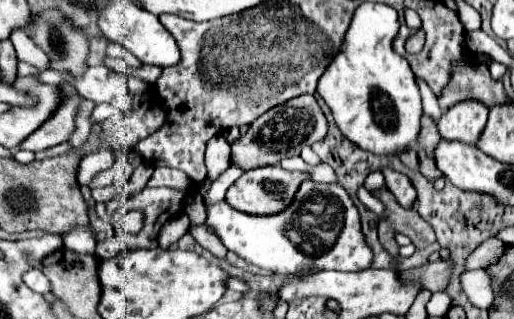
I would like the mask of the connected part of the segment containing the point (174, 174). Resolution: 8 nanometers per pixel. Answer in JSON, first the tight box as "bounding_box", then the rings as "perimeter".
{"bounding_box":[147,167,189,189],"perimeter":[[[155,167],[153,177],[147,183],[149,187],[173,187],[173,189],[189,189],[189,177],[177,169]]]}

